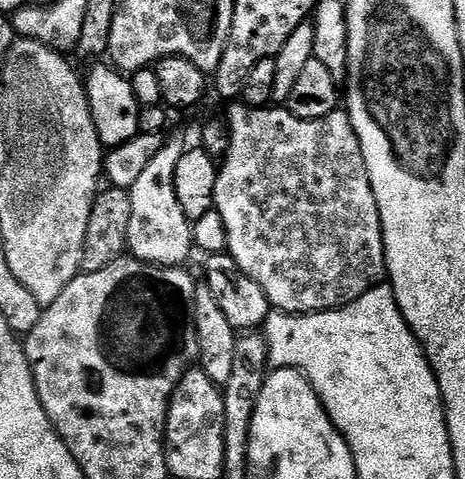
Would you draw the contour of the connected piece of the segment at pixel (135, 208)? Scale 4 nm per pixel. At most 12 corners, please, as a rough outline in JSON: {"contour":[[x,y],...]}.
{"contour":[[202,129],[163,142],[130,190],[130,225],[168,221],[176,257],[194,253],[194,225],[175,187],[178,159]]}

